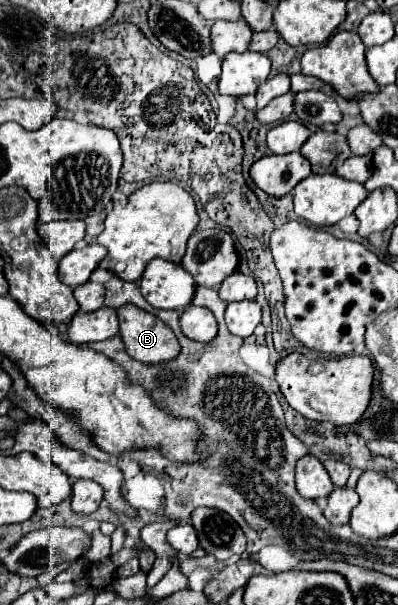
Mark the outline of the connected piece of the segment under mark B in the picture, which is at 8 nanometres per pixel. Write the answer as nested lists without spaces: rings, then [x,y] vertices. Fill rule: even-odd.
[[[122,305],[116,313],[120,319],[120,337],[132,359],[162,363],[178,355],[180,345],[176,335],[156,315],[136,305]]]

